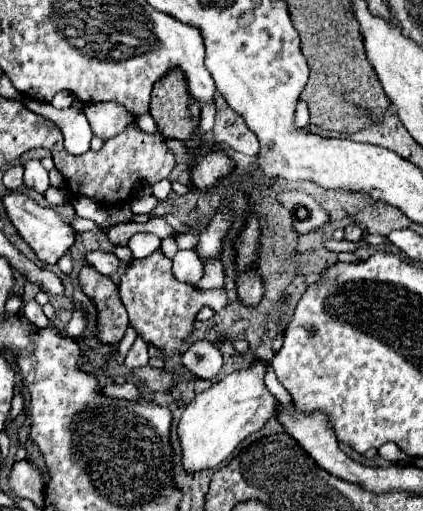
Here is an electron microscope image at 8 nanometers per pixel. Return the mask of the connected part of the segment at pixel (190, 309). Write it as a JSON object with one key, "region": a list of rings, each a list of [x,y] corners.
{"region":[[[152,252],[142,260],[134,260],[134,264],[124,272],[118,290],[122,296],[122,304],[128,310],[130,324],[138,334],[142,334],[146,342],[164,348],[166,354],[178,352],[180,342],[192,332],[192,322],[202,306],[210,306],[214,312],[220,312],[228,304],[226,290],[198,292],[186,284],[178,284],[172,274],[172,260],[162,252]]]}

